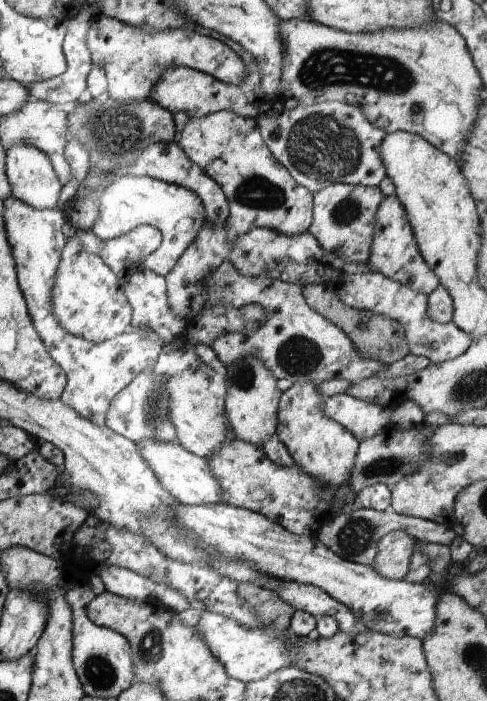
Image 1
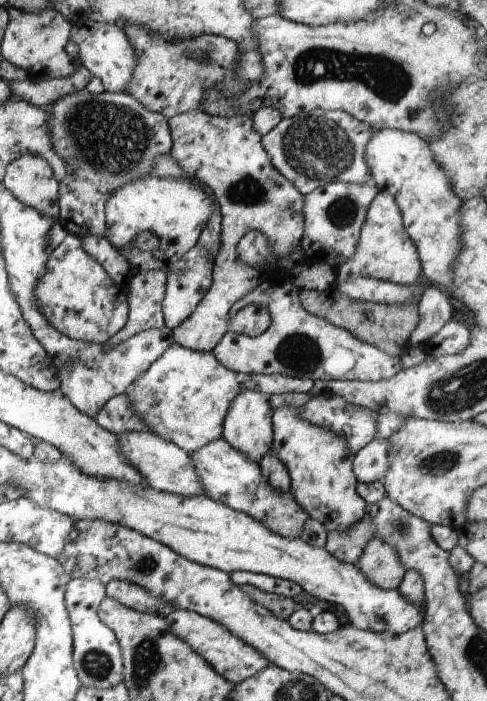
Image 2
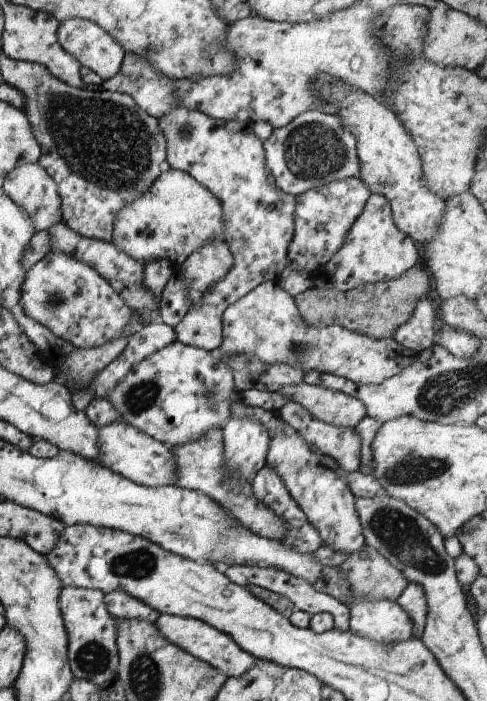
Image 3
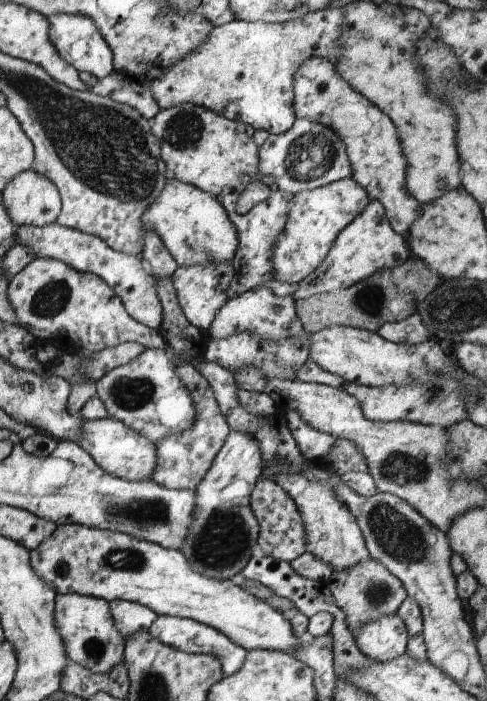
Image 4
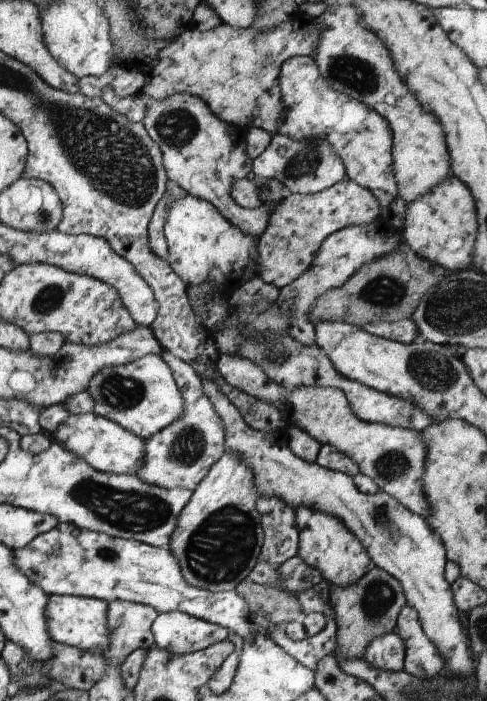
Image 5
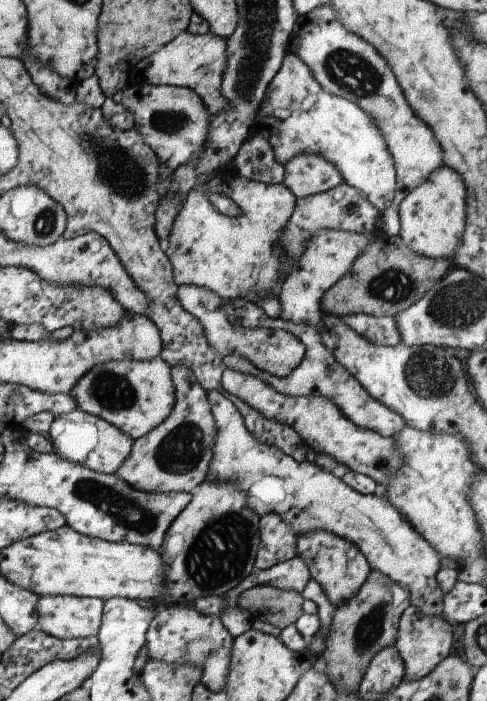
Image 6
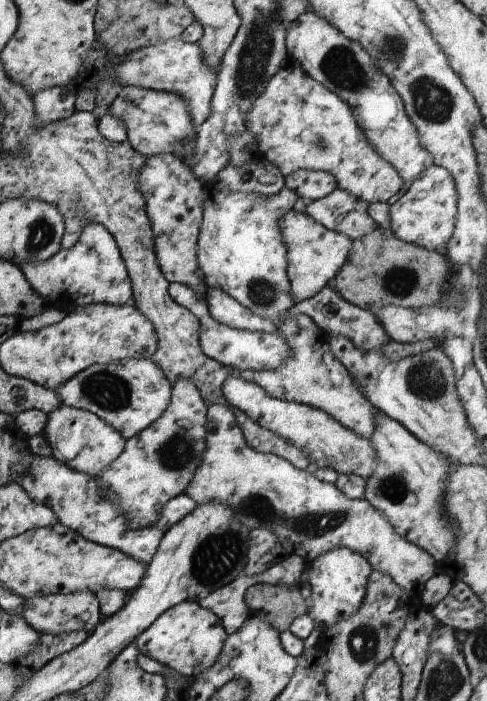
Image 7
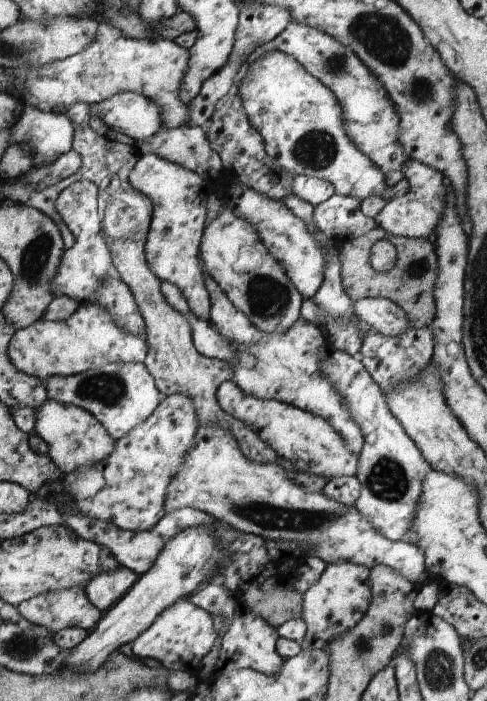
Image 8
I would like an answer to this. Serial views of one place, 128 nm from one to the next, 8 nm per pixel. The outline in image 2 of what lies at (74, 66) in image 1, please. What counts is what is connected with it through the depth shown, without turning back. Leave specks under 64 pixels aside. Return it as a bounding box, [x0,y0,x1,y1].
[7,41,93,109]

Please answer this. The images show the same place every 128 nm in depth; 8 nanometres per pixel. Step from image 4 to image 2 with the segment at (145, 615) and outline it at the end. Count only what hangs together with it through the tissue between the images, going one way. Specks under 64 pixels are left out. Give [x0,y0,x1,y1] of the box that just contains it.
[105,580,175,618]

